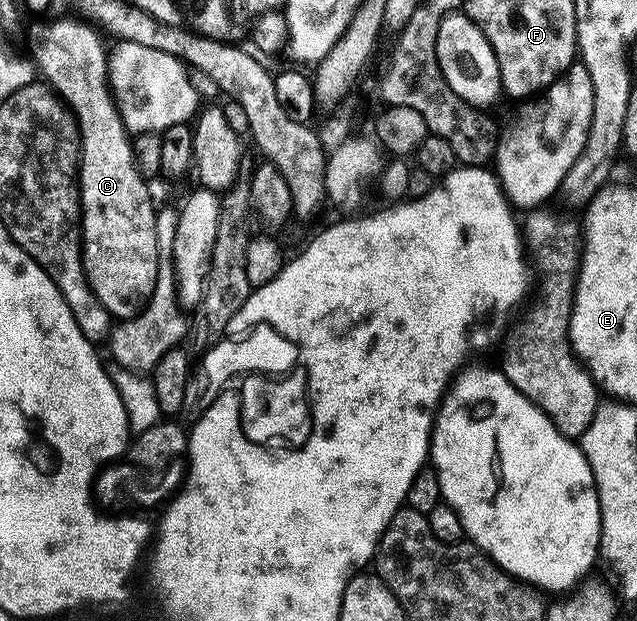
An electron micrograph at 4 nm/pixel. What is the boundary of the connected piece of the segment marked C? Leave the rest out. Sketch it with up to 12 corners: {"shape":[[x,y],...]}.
{"shape":[[84,19],[31,60],[78,126],[84,275],[113,318],[158,279],[157,206]]}

